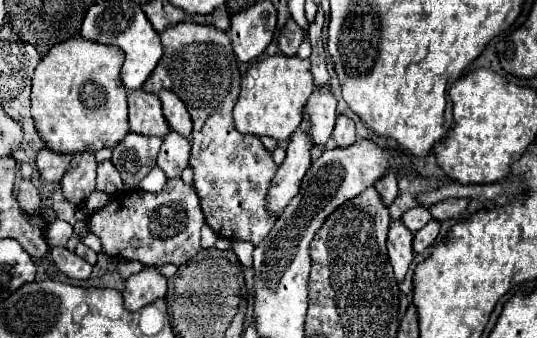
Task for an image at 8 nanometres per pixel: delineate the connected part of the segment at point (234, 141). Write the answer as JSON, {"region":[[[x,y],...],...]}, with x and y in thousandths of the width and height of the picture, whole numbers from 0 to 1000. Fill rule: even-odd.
{"region":[[[339,62],[302,92],[298,115],[305,133],[305,175],[264,263],[276,275],[320,263],[335,281],[358,346],[354,494],[361,506],[361,559],[372,583],[384,666],[391,666],[406,701],[480,725],[514,654],[499,636],[495,589],[518,488],[480,405],[447,399],[436,376],[432,317],[447,275],[447,210],[428,109],[399,74]],[[313,169],[324,175],[317,180],[320,198],[313,198]]]}

